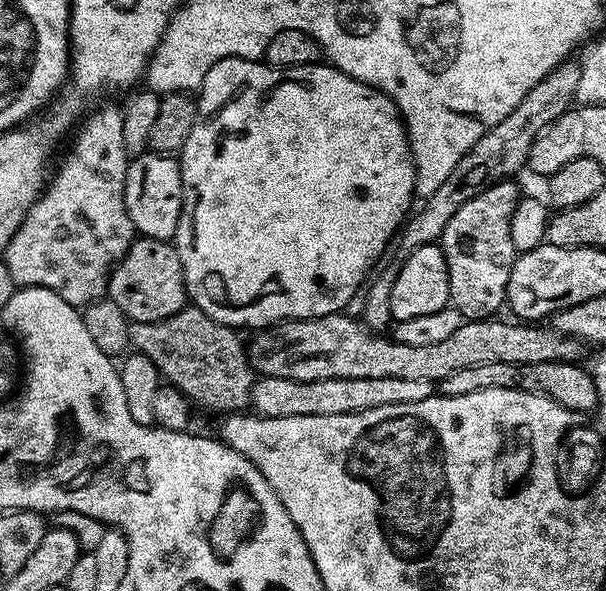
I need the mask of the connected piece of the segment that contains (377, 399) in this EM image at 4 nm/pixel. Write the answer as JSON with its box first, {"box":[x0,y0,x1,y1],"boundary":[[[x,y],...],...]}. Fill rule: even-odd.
{"box":[249,376,434,418],"boundary":[[[396,376],[336,378],[335,380],[283,380],[258,377],[249,393],[252,413],[262,418],[279,416],[339,416],[343,412],[363,412],[383,404],[415,404],[434,397],[434,383],[427,380],[403,380]]]}

